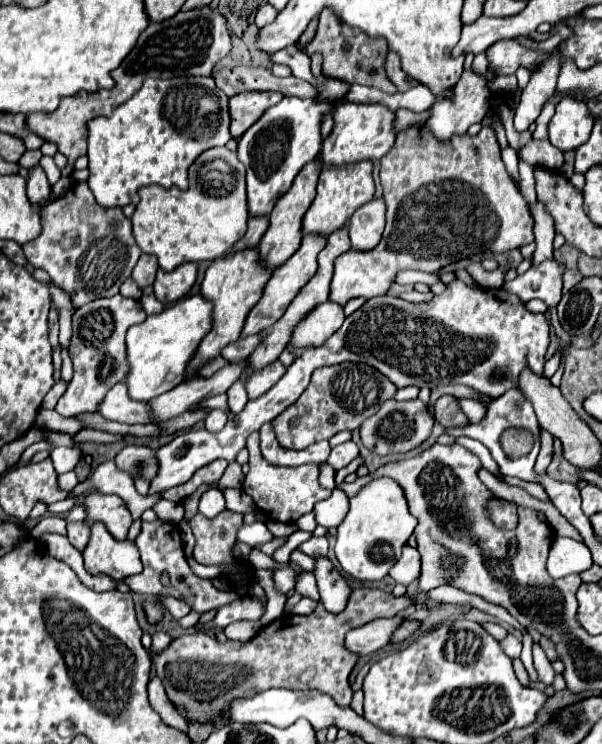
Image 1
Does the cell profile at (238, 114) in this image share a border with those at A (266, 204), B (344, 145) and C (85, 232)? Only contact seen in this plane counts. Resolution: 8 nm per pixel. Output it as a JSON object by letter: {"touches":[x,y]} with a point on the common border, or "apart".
{"A":{"touches":[260,117]},"B":"apart","C":"apart"}

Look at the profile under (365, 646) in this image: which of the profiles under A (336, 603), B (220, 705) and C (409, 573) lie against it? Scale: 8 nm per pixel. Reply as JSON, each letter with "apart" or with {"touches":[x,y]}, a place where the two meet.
{"A":"apart","B":{"touches":[359,627]},"C":"apart"}

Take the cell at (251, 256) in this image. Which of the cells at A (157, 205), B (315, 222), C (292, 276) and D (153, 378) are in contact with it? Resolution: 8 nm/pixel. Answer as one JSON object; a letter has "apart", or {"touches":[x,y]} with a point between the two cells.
{"A":{"touches":[218,256]},"B":"apart","C":{"touches":[256,302]},"D":{"touches":[206,334]}}

